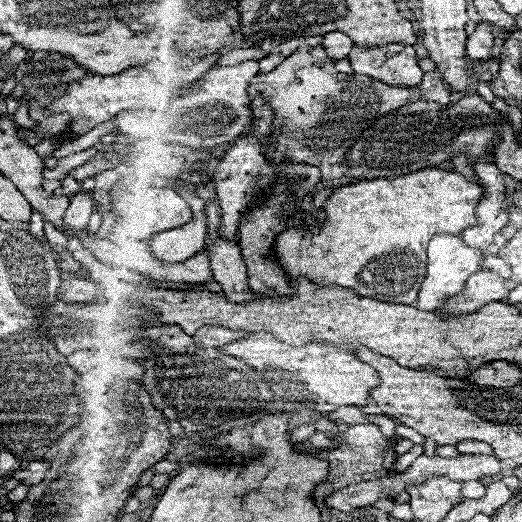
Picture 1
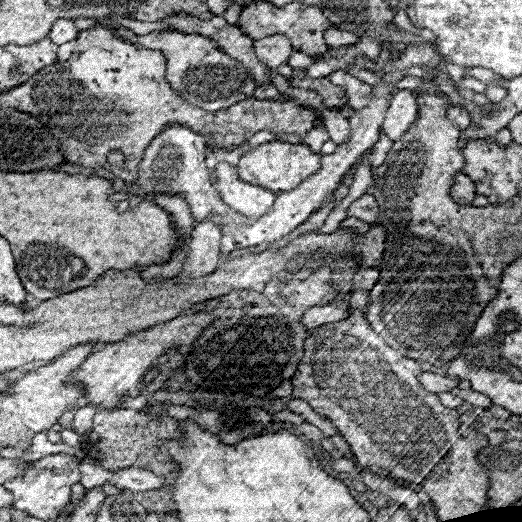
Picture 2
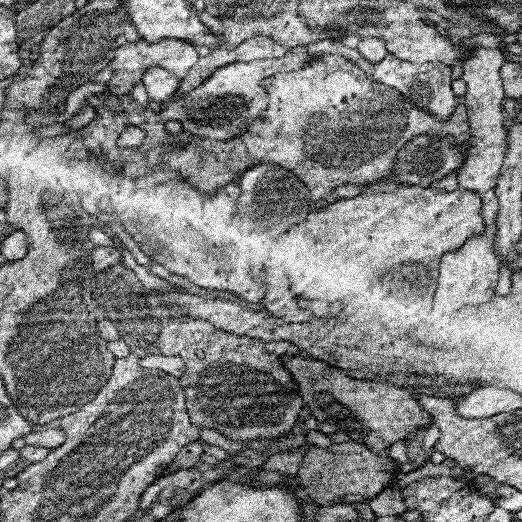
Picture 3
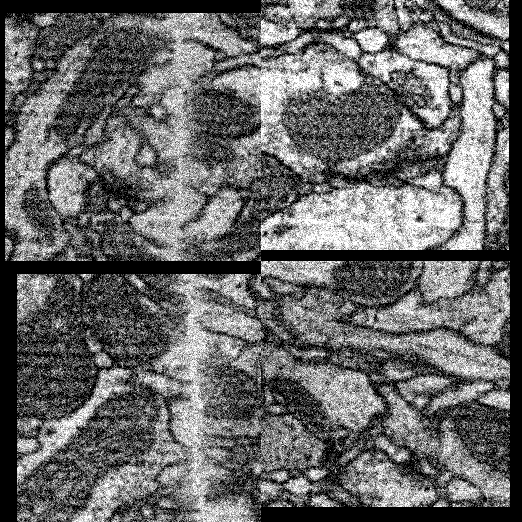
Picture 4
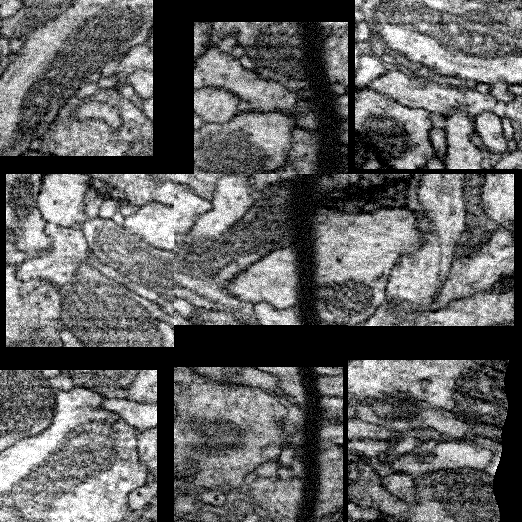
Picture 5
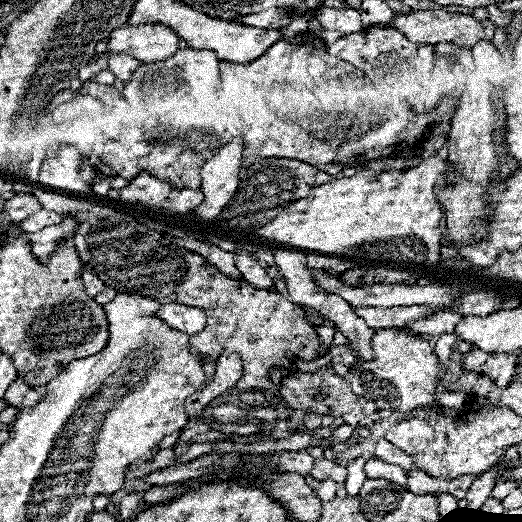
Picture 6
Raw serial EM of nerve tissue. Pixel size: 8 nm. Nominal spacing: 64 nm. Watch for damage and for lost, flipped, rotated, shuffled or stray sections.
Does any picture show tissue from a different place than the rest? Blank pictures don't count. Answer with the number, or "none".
none

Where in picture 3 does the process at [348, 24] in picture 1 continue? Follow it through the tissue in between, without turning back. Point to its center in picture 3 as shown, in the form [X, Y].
[400, 23]

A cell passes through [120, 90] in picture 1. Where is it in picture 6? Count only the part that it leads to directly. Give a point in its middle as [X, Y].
[149, 44]

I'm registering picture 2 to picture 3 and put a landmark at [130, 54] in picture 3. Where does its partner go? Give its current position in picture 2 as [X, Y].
[302, 16]

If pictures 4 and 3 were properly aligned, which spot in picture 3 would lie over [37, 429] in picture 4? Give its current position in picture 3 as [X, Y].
[58, 422]

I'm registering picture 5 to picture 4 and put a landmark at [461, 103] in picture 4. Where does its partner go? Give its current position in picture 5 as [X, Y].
[443, 142]

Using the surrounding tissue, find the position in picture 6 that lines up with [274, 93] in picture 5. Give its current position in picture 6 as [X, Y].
[204, 26]

